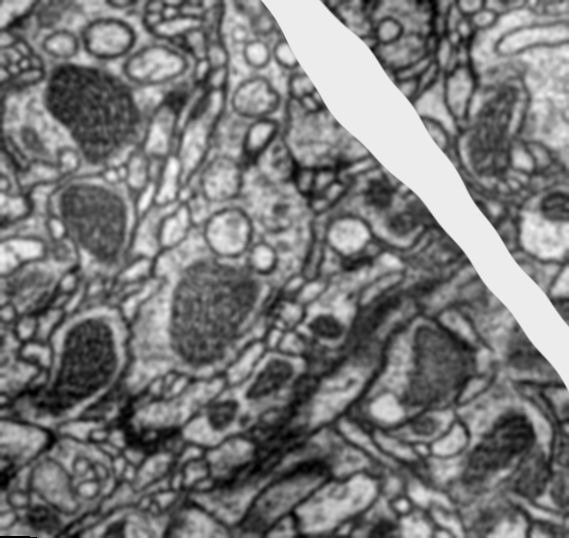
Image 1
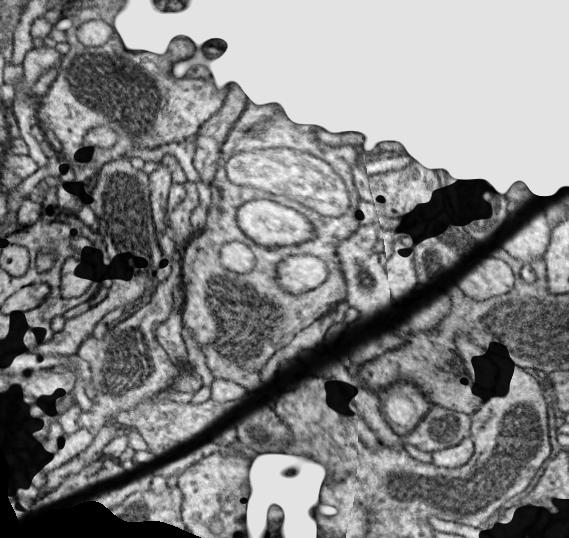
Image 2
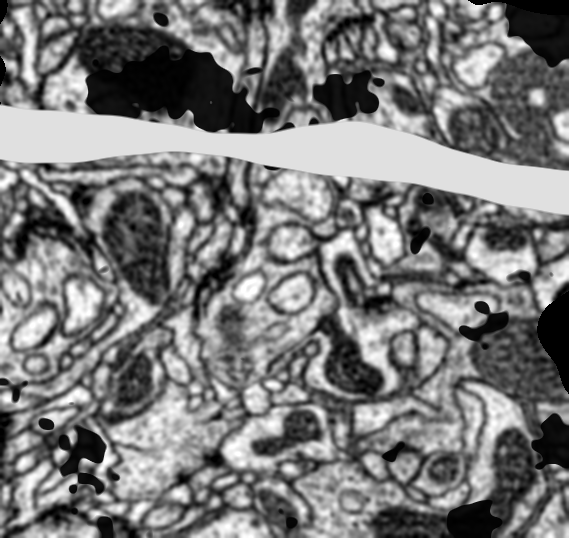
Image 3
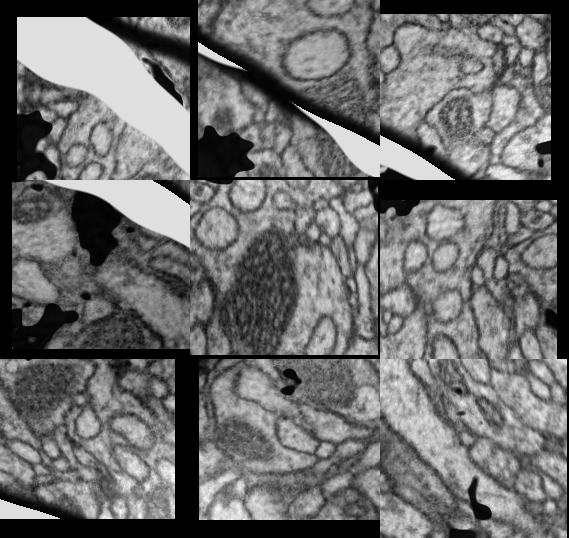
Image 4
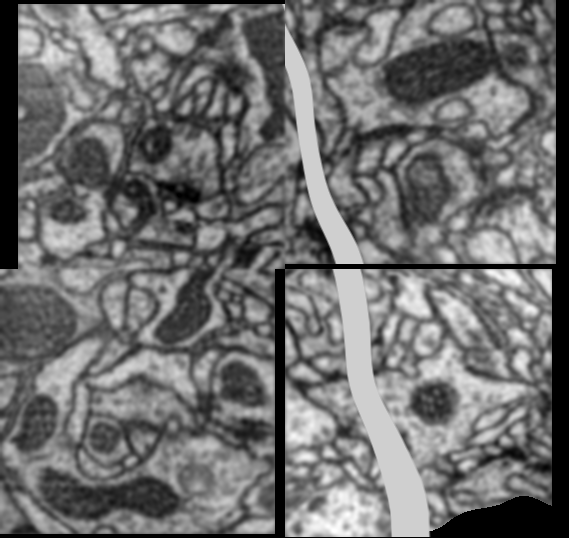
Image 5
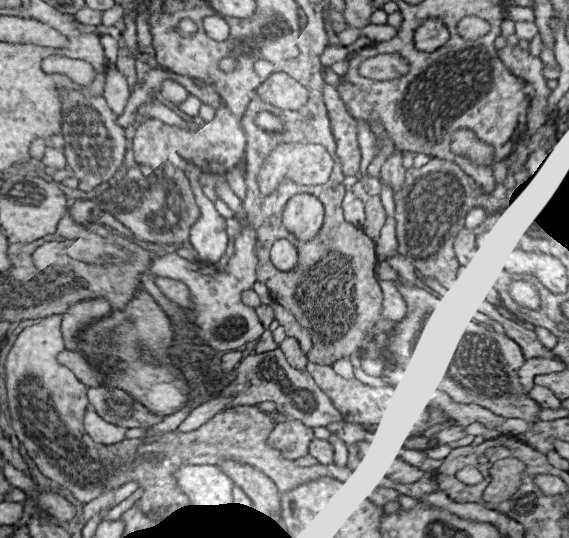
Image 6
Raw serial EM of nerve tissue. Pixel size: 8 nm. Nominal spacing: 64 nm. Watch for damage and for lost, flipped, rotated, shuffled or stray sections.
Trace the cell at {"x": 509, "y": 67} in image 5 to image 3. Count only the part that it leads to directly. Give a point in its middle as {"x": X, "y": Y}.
{"x": 51, "y": 56}

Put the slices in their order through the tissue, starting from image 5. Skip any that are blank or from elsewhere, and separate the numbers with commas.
5, 3, 2, 6, 1, 4

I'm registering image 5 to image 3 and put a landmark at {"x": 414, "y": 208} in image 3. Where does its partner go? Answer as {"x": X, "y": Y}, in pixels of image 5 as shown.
{"x": 147, "y": 200}

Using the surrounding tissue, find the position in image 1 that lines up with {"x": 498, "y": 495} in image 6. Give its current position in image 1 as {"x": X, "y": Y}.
{"x": 69, "y": 508}

